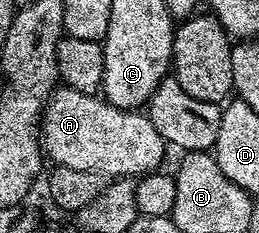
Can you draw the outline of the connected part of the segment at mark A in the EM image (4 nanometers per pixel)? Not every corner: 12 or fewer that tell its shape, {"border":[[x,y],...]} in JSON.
{"border":[[56,87],[41,113],[52,165],[150,174],[169,151],[150,116]]}

